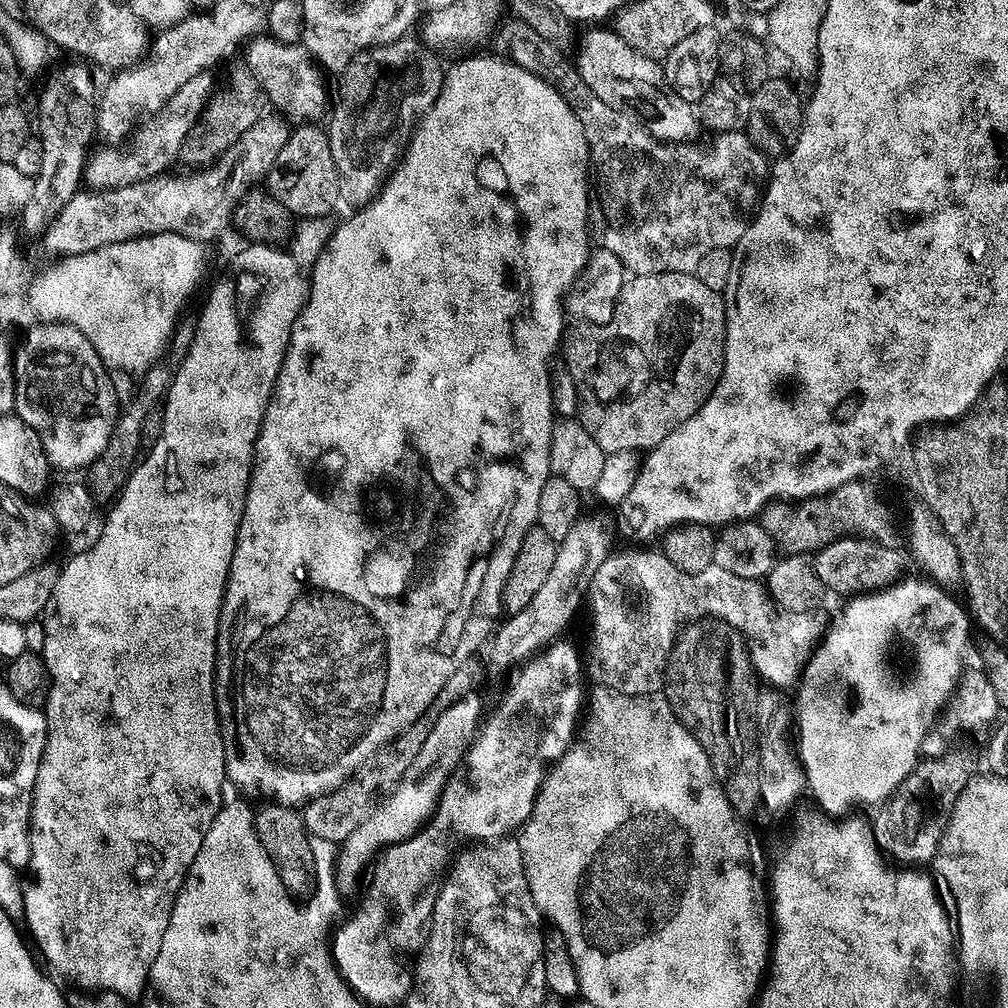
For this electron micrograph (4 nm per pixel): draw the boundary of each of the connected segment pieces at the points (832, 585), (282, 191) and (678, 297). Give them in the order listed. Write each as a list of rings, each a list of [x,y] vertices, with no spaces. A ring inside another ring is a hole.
[[[845,537],[835,540],[833,544],[827,544],[815,553],[816,577],[825,589],[841,592],[844,598],[871,594],[897,583],[905,575],[904,567],[910,564],[910,560],[900,551],[899,547],[891,548],[877,544],[872,538]]]
[[[312,122],[301,125],[278,154],[275,166],[266,177],[266,191],[269,196],[282,202],[282,206],[286,206],[293,217],[332,216],[341,198],[338,170],[334,166],[334,154],[330,154],[327,131]]]
[[[663,272],[662,274],[633,275],[625,279],[620,297],[614,310],[614,318],[608,324],[588,324],[576,322],[567,329],[562,340],[563,363],[573,376],[574,386],[579,400],[578,419],[585,430],[602,446],[605,454],[618,450],[647,450],[652,448],[666,434],[670,434],[679,424],[686,422],[698,409],[708,401],[709,394],[716,388],[724,369],[724,297],[721,293],[712,292],[710,286],[698,282],[695,274],[690,272]]]

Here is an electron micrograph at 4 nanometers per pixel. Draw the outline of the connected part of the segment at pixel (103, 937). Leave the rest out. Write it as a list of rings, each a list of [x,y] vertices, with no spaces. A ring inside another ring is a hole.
[[[249,243],[247,247],[248,248],[242,249],[241,252],[233,258],[232,265],[228,268],[228,273],[213,286],[212,293],[209,294],[208,301],[205,302],[204,309],[200,312],[200,321],[196,324],[196,333],[192,336],[192,345],[188,348],[188,357],[181,362],[180,368],[178,364],[172,377],[172,383],[168,386],[166,401],[162,406],[164,429],[161,432],[161,439],[157,441],[156,444],[153,444],[152,447],[149,447],[143,459],[133,467],[132,475],[128,477],[128,483],[125,484],[124,489],[120,491],[119,496],[116,497],[111,507],[107,509],[107,512],[109,511],[108,517],[105,518],[104,525],[100,528],[100,537],[98,537],[85,552],[80,552],[77,556],[70,557],[65,564],[62,564],[62,567],[60,568],[60,577],[54,586],[54,594],[50,594],[50,602],[46,606],[46,610],[42,617],[44,633],[46,634],[46,642],[44,643],[44,651],[42,655],[46,662],[46,666],[48,667],[48,674],[50,677],[50,683],[48,685],[48,702],[42,709],[44,719],[48,721],[48,737],[46,738],[44,753],[40,759],[38,778],[34,782],[34,790],[32,791],[32,817],[28,823],[30,858],[28,859],[26,875],[22,880],[24,886],[23,923],[25,925],[28,924],[29,933],[27,932],[27,935],[30,937],[30,940],[30,935],[32,935],[33,941],[31,940],[31,943],[34,945],[34,948],[34,943],[36,943],[37,948],[35,948],[35,951],[39,953],[42,960],[42,955],[44,955],[45,961],[43,960],[43,963],[47,965],[49,969],[52,967],[53,970],[51,969],[51,971],[55,973],[61,981],[69,980],[69,982],[73,984],[71,986],[73,989],[83,990],[89,994],[94,992],[113,992],[129,1002],[135,1001],[135,996],[142,995],[144,987],[146,989],[149,987],[150,977],[152,975],[152,963],[154,962],[154,958],[158,958],[158,946],[162,946],[162,934],[166,930],[168,919],[172,913],[172,903],[176,901],[176,895],[182,886],[184,875],[188,872],[189,866],[194,862],[194,858],[202,846],[202,838],[206,834],[206,830],[210,826],[214,814],[218,814],[218,810],[222,806],[222,790],[226,783],[226,773],[224,770],[224,743],[222,742],[222,734],[220,733],[220,715],[216,712],[216,639],[218,638],[218,626],[220,625],[220,611],[222,610],[222,602],[224,601],[224,591],[226,590],[226,582],[228,581],[230,562],[234,558],[234,546],[236,545],[236,539],[238,538],[238,526],[242,522],[242,514],[244,513],[244,507],[246,506],[248,483],[252,477],[254,445],[256,440],[260,437],[260,423],[266,414],[266,406],[272,397],[272,391],[274,390],[276,379],[278,378],[278,370],[282,366],[284,355],[288,349],[292,327],[298,318],[298,314],[304,309],[305,302],[308,301],[309,281],[306,279],[305,273],[304,276],[300,273],[301,261],[293,256],[291,251],[271,244]]]

